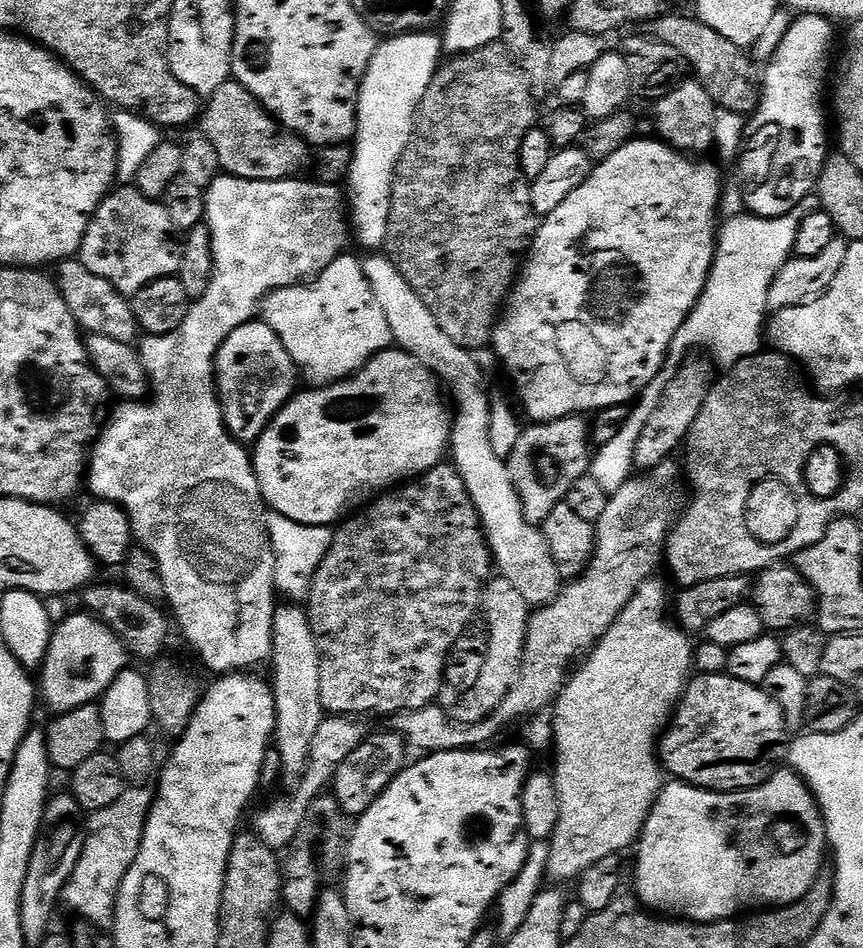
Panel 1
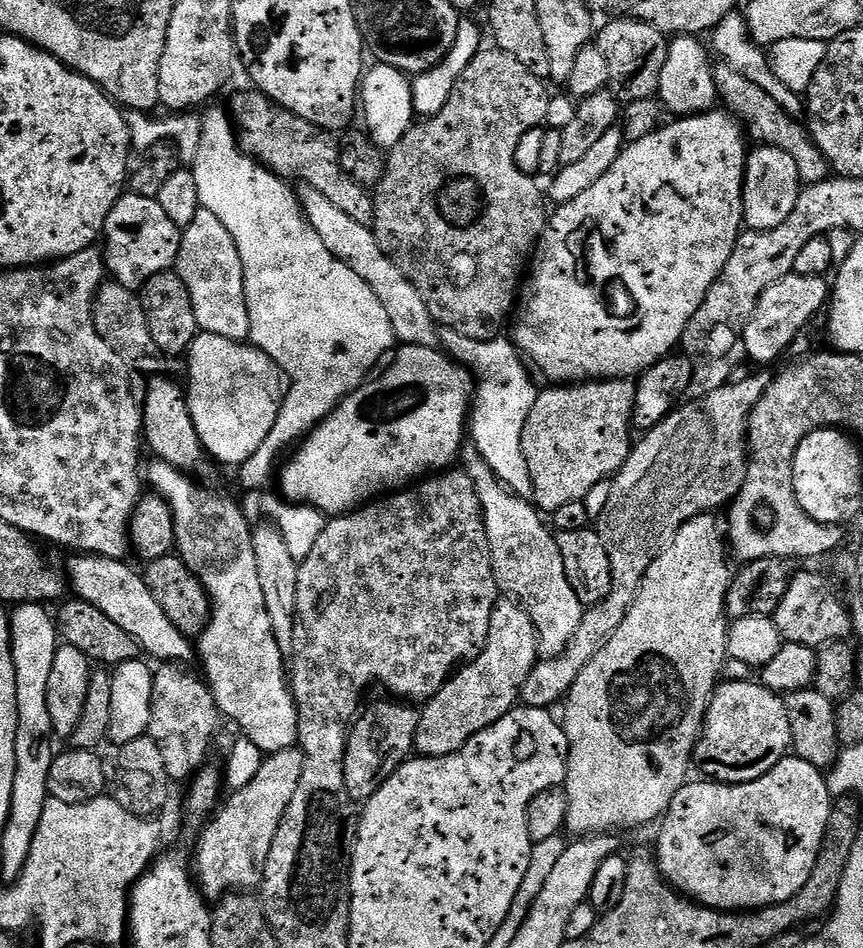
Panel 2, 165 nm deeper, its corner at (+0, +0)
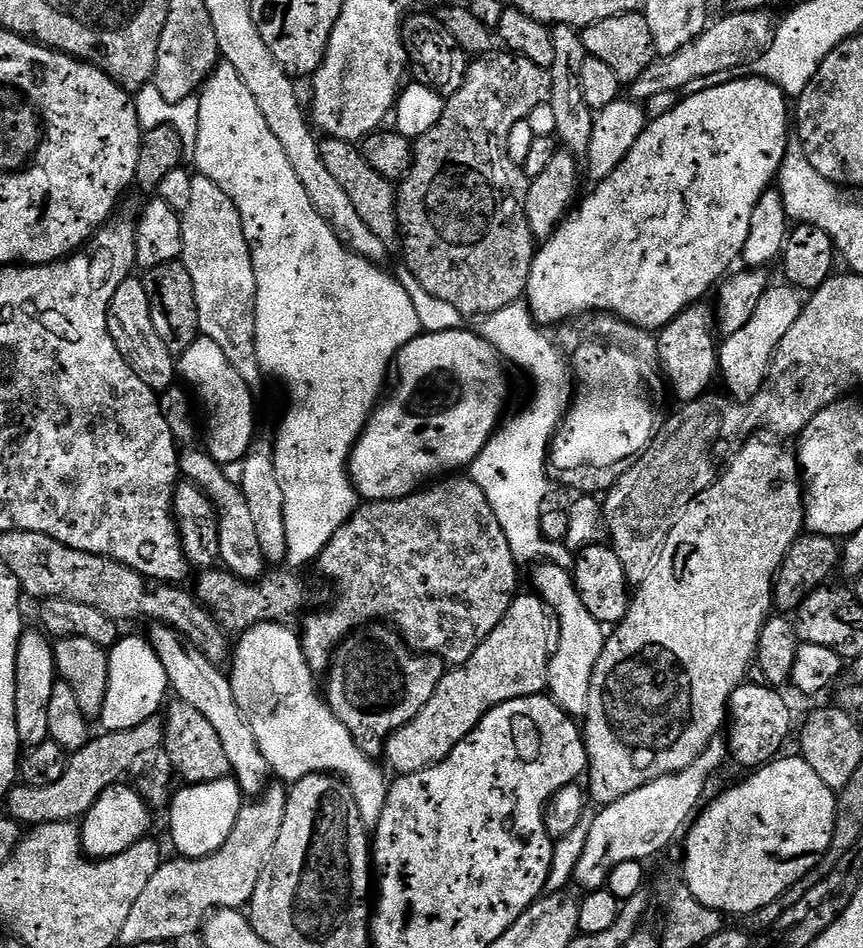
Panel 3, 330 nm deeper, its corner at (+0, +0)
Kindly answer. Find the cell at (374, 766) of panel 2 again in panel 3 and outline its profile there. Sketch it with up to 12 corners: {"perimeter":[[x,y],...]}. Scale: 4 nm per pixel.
{"perimeter":[[387,623],[347,636],[326,703],[367,756],[445,671]]}

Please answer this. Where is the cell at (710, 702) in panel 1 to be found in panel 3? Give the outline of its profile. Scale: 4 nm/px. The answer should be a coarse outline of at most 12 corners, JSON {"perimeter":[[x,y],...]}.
{"perimeter":[[746,683],[728,703],[729,757],[771,764],[792,732],[775,687]]}

